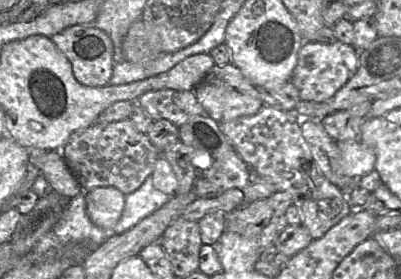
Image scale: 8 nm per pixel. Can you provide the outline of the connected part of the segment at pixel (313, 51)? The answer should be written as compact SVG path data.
M335 41L332 44L303 42L291 81L301 100L324 102L330 99L354 75L358 66L359 51L352 45Z

